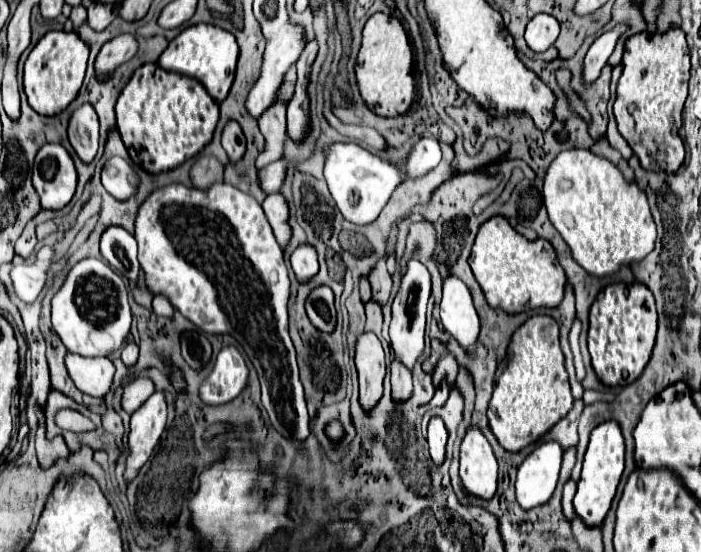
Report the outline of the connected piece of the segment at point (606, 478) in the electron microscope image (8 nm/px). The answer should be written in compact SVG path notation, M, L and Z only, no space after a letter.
M604 422L600 424L600 428L592 430L590 444L584 456L582 478L578 482L578 490L574 496L576 516L580 516L588 528L602 526L612 506L612 500L616 496L616 488L622 478L622 472L624 472L624 438L622 438L620 426L616 422Z

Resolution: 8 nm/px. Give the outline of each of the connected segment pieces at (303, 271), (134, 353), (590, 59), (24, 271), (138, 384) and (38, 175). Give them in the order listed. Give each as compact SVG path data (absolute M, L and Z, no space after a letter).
M300 244L292 256L290 256L290 262L292 262L292 268L294 268L294 274L300 282L306 282L310 280L316 272L318 272L318 260L316 260L316 250L312 244Z
M126 342L122 346L122 362L126 366L134 366L138 360L138 344L136 342Z
M616 24L612 30L604 32L600 38L594 40L594 44L590 46L586 58L584 58L584 80L586 84L594 82L600 76L602 66L608 62L610 54L616 48L618 38L628 30L628 24Z
M46 248L46 260L38 260L32 266L14 266L10 272L14 292L24 302L34 302L46 284L46 270L50 266L52 250Z
M134 378L128 384L122 386L122 408L132 414L136 408L140 408L146 398L154 392L154 384L148 378Z
M44 144L36 154L32 184L46 210L64 208L76 192L76 168L60 144Z

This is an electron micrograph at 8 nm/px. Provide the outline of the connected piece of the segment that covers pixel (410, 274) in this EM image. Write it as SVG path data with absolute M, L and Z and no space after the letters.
M414 256L408 260L400 288L398 288L396 298L392 302L392 322L390 322L390 340L392 340L394 356L398 360L402 360L408 368L414 366L414 362L418 360L418 356L424 350L424 324L426 324L428 298L430 298L430 272Z

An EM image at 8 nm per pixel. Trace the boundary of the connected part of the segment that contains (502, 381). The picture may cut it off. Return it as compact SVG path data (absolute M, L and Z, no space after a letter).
M538 314L528 318L512 336L506 358L494 376L494 394L488 408L490 428L500 446L518 452L544 436L572 408L564 354L558 344L558 324L554 318Z

